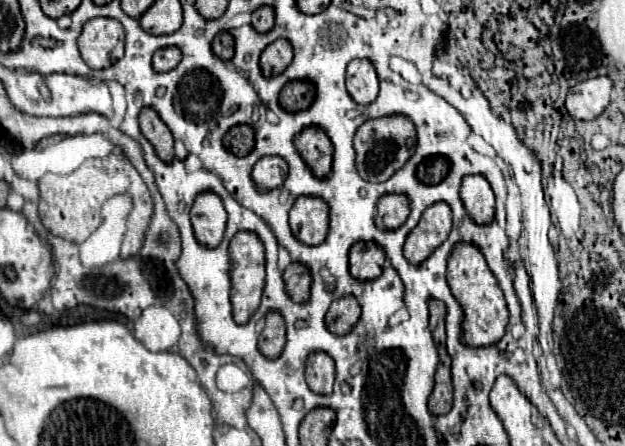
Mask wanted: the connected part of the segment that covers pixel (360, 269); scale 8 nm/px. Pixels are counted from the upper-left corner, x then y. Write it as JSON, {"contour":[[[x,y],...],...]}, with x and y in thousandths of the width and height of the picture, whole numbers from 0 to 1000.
{"contour":[[[571,540],[558,563],[558,608],[568,626],[587,630],[610,617],[616,563],[597,540]]]}

